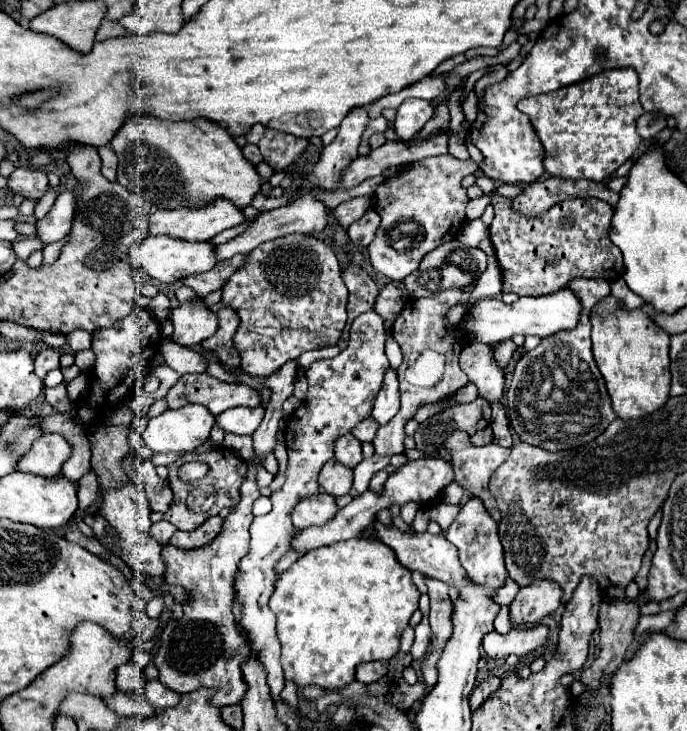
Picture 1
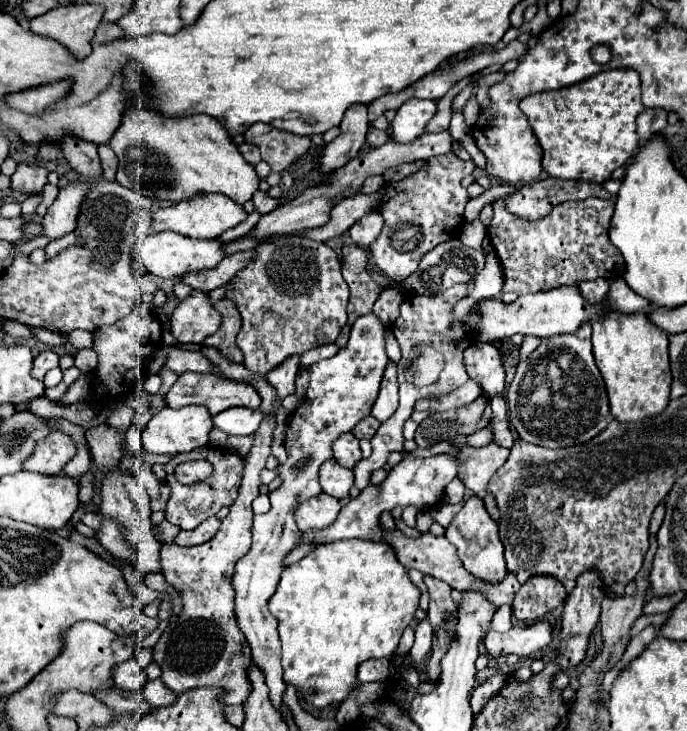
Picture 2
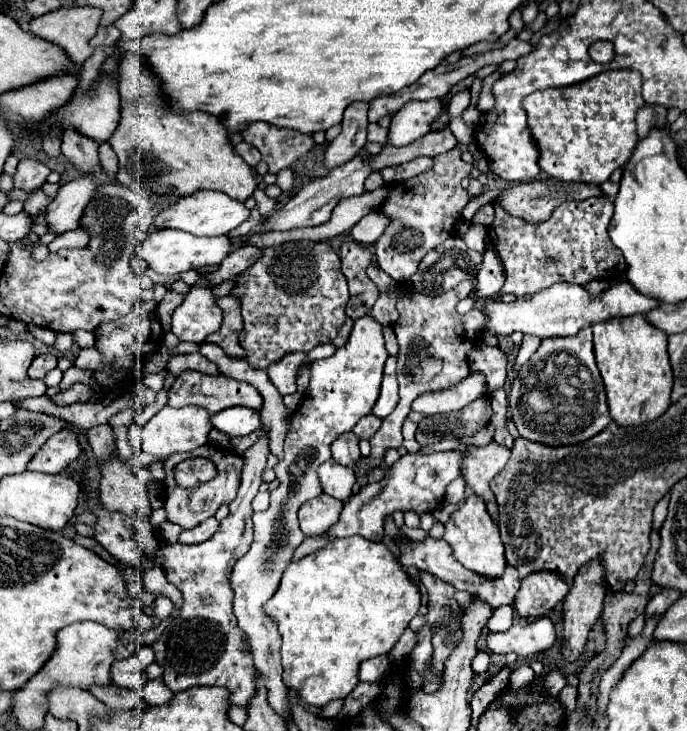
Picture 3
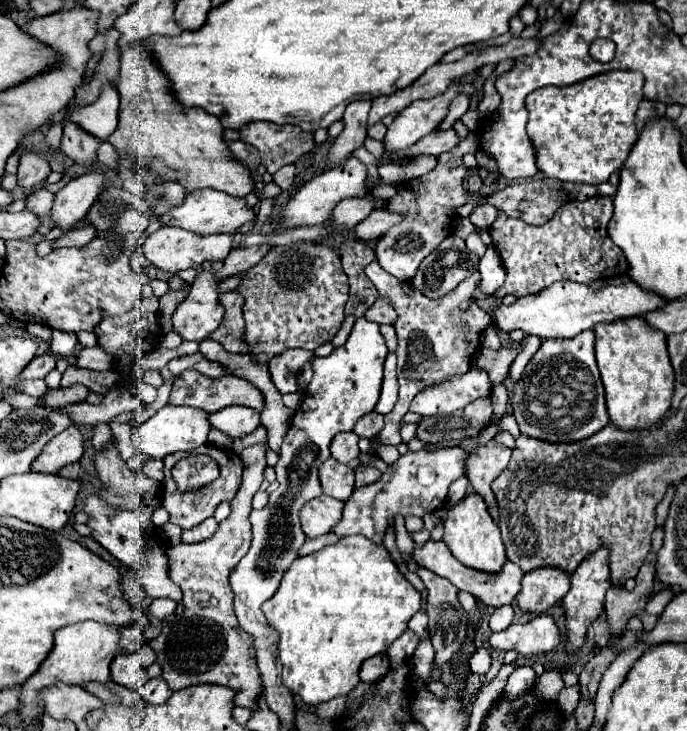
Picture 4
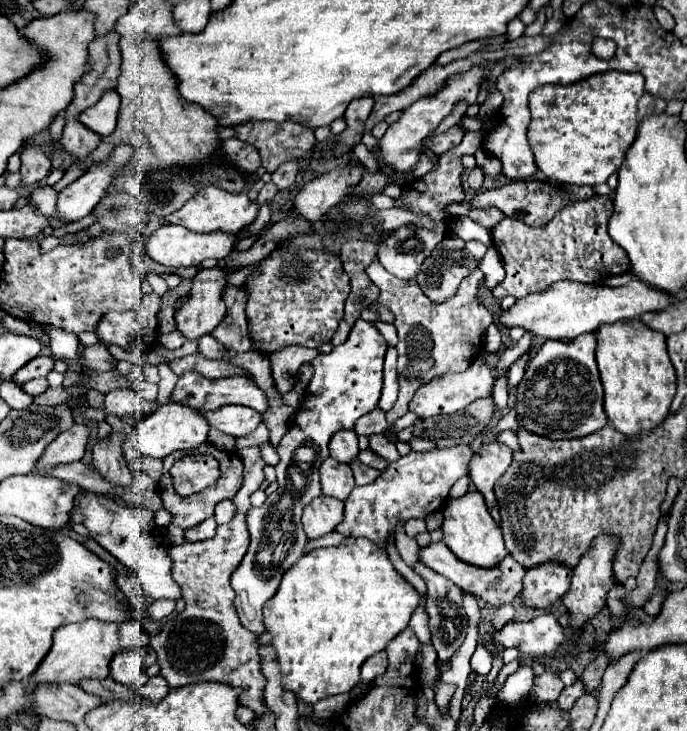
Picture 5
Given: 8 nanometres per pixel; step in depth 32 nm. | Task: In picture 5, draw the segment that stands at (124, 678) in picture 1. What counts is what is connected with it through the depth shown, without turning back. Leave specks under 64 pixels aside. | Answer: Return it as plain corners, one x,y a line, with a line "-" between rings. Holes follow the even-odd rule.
124,648
124,650
120,650
110,662
110,676
120,684
128,684
136,690
142,688
142,684
146,684
144,676
148,676
148,674
146,674
146,666
139,654
139,649

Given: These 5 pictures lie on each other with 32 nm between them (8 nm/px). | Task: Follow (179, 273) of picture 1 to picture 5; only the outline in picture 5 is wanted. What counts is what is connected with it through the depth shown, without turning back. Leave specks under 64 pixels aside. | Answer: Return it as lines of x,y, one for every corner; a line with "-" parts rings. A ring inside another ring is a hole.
164,224
160,226
150,240
146,242
146,252
154,262
160,262
168,268
178,268
178,266
198,266
202,264
206,258
214,258
214,260
222,260
226,258
234,244
236,244
238,236
232,232
224,232
224,230
216,230
216,232
190,232
188,228
176,226
176,224

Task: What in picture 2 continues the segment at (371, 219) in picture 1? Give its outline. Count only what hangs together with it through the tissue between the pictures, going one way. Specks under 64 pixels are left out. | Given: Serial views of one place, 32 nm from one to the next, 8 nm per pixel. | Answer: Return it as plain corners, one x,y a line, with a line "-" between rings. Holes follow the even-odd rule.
372,210
368,212
366,216
362,216
352,228
350,228
350,238
354,244
362,246
362,248
368,248
376,236
380,234
380,230
384,228
384,218
380,216
380,212

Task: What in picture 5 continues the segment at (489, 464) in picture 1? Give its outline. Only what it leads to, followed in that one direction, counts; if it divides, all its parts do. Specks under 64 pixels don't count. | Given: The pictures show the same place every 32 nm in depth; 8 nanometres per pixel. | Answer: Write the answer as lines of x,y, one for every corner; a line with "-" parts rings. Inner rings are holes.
488,442
476,454
476,460
472,460
470,468
470,478
476,484
476,488
484,494
486,506
496,522
500,522
500,512
494,496
494,484
496,480
500,480
500,476
506,474
510,462
512,462
512,450
508,446
500,442

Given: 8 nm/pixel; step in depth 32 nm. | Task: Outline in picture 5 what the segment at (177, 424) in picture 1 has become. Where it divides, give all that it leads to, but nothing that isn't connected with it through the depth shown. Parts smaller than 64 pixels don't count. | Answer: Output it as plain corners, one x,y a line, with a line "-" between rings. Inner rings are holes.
168,402
168,404
160,406
156,412
152,412
150,416
142,418
138,422
138,426
132,430
130,438
132,438
134,448
142,456
164,458
174,450
194,450
202,442
206,442
206,438
208,438
208,434
206,434
206,418
202,416
202,412
192,410
190,406
180,406
180,404

